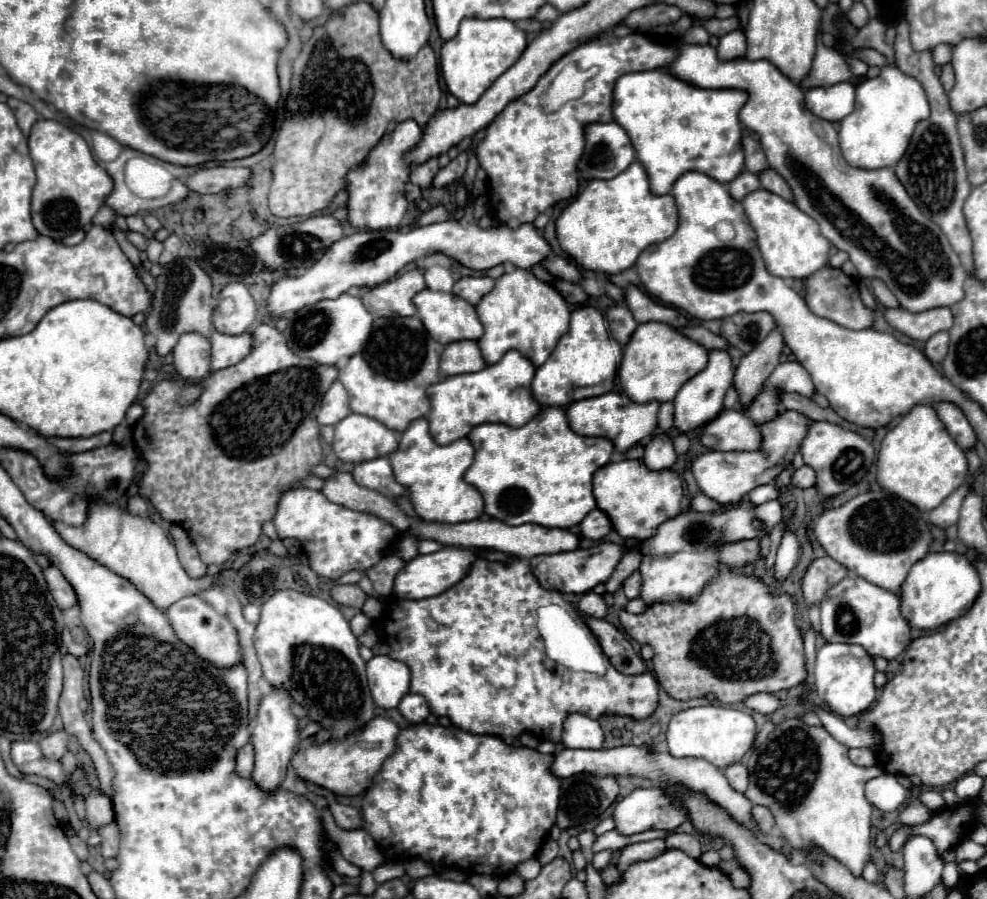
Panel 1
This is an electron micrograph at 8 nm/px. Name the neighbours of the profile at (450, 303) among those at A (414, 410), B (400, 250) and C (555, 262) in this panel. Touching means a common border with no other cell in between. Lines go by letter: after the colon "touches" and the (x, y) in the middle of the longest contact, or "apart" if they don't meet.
A: touches (428, 332)
B: apart
C: apart

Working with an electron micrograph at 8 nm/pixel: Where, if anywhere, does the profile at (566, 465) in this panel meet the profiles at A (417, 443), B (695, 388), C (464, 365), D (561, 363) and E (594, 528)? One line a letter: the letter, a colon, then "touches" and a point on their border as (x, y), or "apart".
A: touches (469, 482)
B: apart
C: apart
D: touches (553, 405)
E: touches (586, 514)

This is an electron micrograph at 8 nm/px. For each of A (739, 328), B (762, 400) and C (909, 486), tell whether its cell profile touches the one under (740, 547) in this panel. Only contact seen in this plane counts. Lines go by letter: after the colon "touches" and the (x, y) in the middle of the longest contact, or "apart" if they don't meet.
A: apart
B: apart
C: apart

